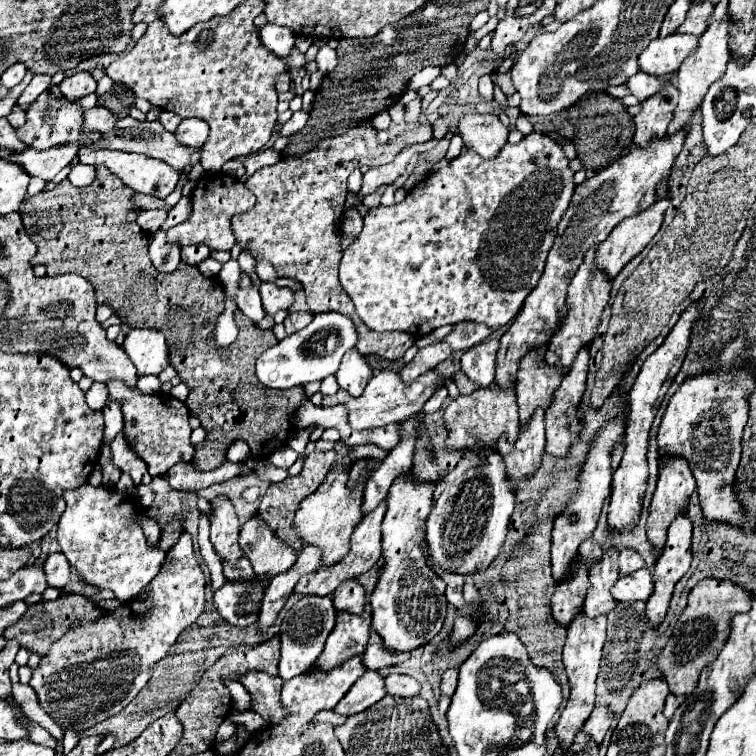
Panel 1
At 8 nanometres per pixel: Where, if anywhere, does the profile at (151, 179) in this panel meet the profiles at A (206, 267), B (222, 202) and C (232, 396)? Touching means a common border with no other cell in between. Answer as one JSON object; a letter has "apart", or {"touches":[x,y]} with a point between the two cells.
{"A":"apart","B":"apart","C":{"touches":[116,175]}}

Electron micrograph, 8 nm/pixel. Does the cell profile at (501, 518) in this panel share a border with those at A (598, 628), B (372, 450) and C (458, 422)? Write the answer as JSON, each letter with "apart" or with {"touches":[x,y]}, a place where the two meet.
{"A":"apart","B":"apart","C":{"touches":[478,452]}}

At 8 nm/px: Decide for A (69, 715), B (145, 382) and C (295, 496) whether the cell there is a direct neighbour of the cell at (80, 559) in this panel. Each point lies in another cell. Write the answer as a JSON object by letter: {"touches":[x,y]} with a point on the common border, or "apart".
{"A":{"touches":[159,569]},"B":"apart","C":"apart"}

